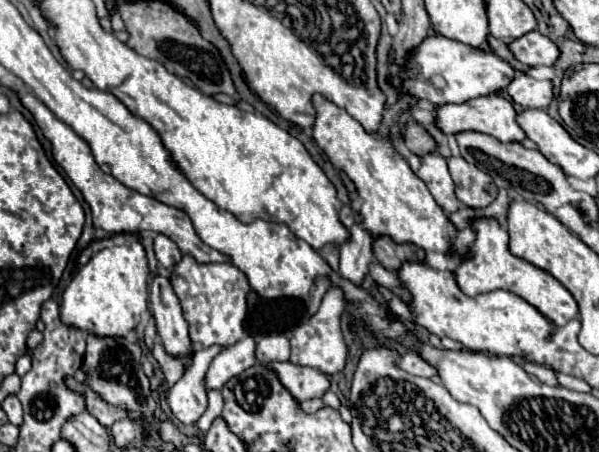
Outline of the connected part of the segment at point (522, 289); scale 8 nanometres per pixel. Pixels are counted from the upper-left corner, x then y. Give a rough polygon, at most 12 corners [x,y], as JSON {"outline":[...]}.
{"outline":[[477,219],[465,295],[511,291],[557,327],[579,315],[553,275],[509,253],[495,219]]}

